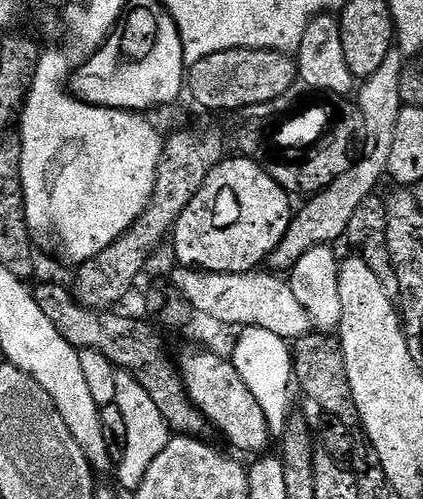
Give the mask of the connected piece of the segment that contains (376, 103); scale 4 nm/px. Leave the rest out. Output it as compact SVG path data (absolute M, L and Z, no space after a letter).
M391 49L384 57L384 63L380 65L380 69L376 69L376 73L372 73L372 77L368 77L357 88L356 96L358 95L359 107L357 110L366 120L366 134L370 137L382 135L382 139L372 140L373 138L371 138L365 144L358 162L352 169L348 169L348 173L336 177L336 181L332 181L332 185L319 191L317 195L309 196L303 202L306 204L299 211L297 208L293 212L288 225L288 233L284 233L280 245L270 254L268 267L271 272L289 273L296 265L296 261L300 261L300 257L304 257L304 253L308 253L308 249L337 244L337 239L342 239L347 234L349 222L355 216L356 209L364 204L366 198L373 196L378 191L376 190L378 182L381 181L382 175L384 179L387 174L388 157L392 153L392 141L389 136L394 131L394 126L404 106L400 97L400 77L403 66L402 52Z

